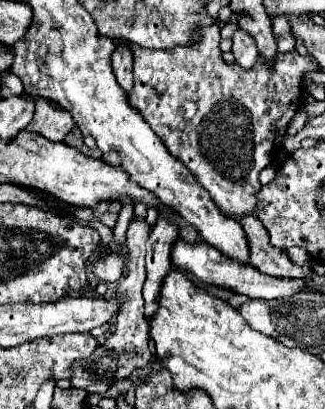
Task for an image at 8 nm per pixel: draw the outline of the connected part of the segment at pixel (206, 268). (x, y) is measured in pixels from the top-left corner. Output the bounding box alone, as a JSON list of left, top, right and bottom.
[171,239,303,299]

